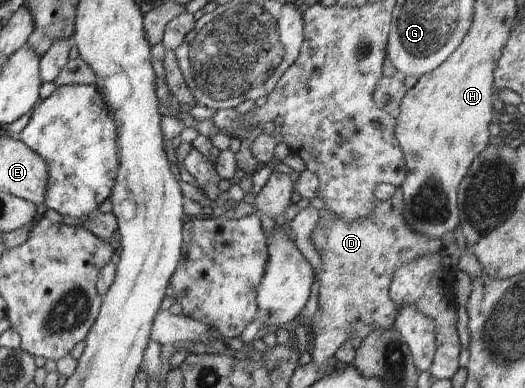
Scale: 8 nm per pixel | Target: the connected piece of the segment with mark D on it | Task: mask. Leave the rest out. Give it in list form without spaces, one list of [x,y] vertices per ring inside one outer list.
[[[399,187],[391,199],[380,200],[373,211],[365,217],[344,220],[335,215],[330,209],[318,210],[319,221],[311,234],[315,249],[321,256],[321,270],[314,274],[314,282],[319,285],[318,308],[309,325],[312,334],[312,360],[319,367],[334,355],[335,351],[349,340],[362,340],[373,330],[389,329],[394,327],[397,307],[390,298],[389,288],[393,272],[401,266],[410,264],[417,258],[424,256],[443,255],[446,247],[440,238],[430,238],[413,231],[404,216],[404,199]]]

